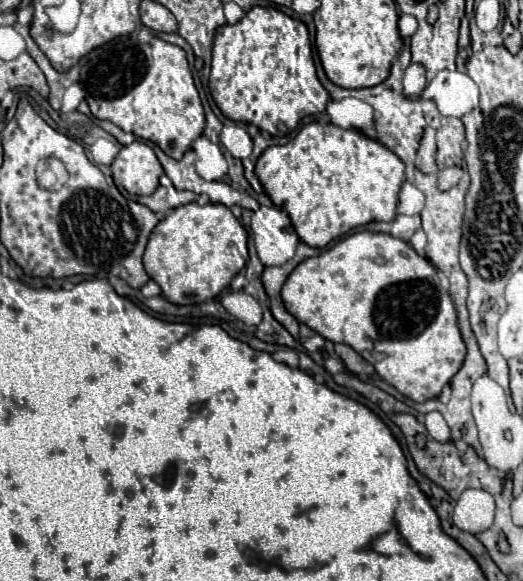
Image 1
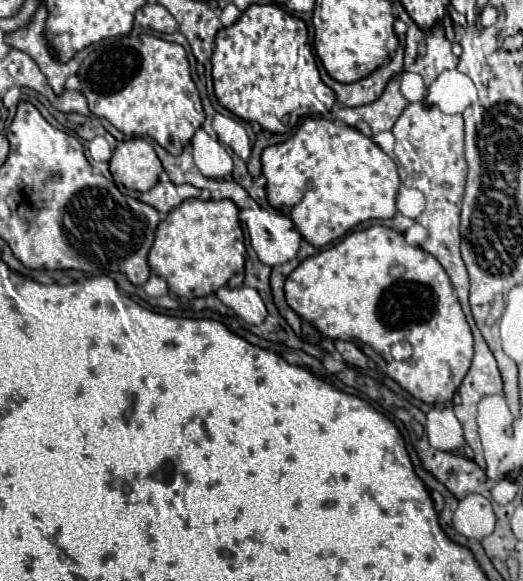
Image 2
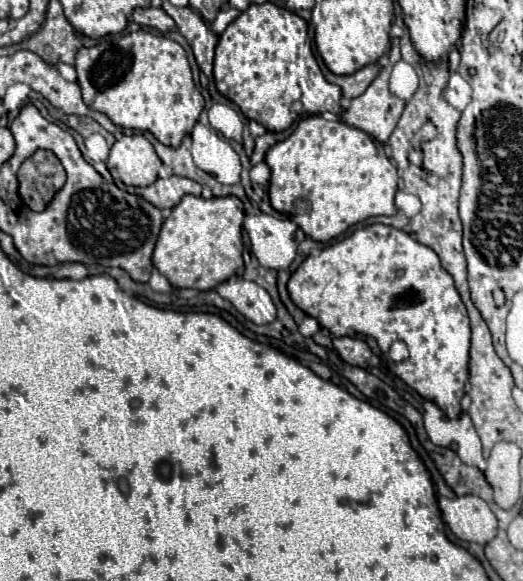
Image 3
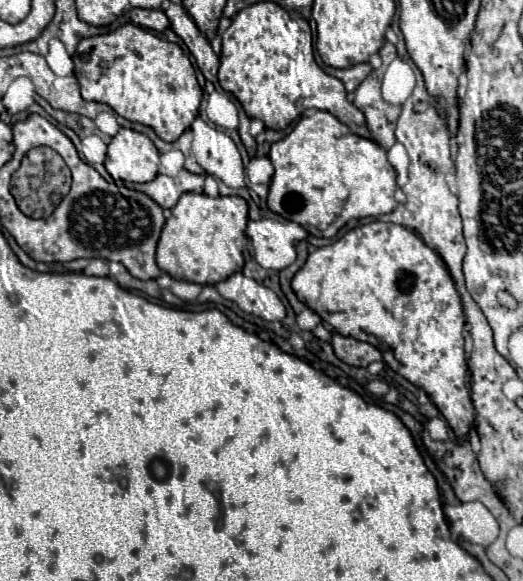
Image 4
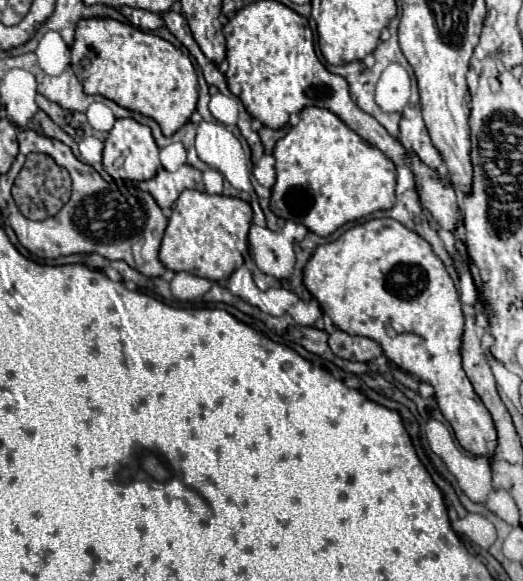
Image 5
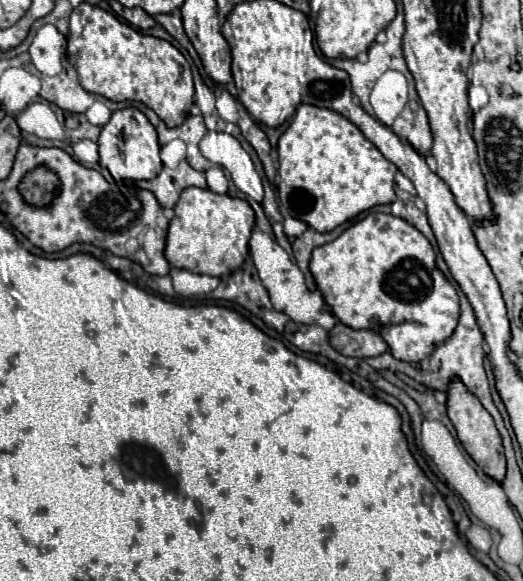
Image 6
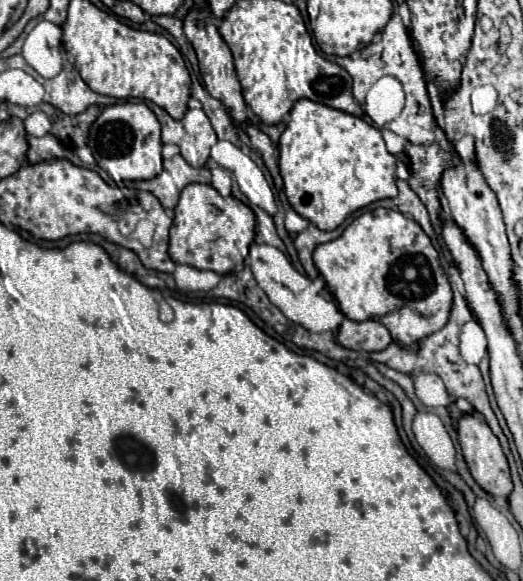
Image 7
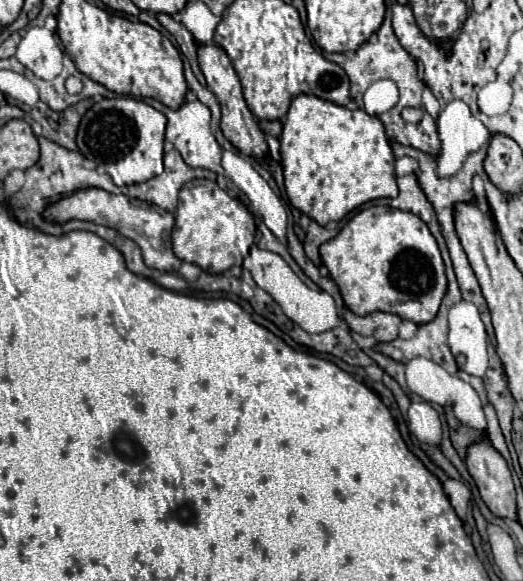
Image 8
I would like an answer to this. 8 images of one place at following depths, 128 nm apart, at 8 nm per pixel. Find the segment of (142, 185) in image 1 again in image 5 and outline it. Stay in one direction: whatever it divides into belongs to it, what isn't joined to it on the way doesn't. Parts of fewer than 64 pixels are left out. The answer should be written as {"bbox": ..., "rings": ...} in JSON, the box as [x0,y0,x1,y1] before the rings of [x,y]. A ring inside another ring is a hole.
{"bbox":[102,118,160,180],"rings":[[[132,118],[116,120],[114,128],[110,130],[110,134],[104,142],[104,160],[102,160],[102,164],[104,164],[104,170],[114,180],[150,180],[160,168],[158,146],[152,138],[150,128],[138,124]]]}

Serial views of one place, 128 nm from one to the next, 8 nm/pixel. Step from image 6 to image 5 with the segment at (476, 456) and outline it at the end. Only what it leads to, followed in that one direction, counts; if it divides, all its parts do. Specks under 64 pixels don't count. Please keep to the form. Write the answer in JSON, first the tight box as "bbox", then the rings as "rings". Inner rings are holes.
{"bbox":[304,218,496,456],"rings":[[[374,218],[364,224],[356,224],[338,240],[322,244],[314,250],[312,258],[304,266],[304,286],[318,300],[322,312],[330,316],[334,326],[348,334],[360,336],[360,332],[372,332],[372,328],[388,328],[388,332],[416,332],[416,336],[424,336],[424,340],[428,340],[428,356],[420,356],[420,372],[414,376],[434,388],[438,408],[450,422],[460,446],[474,456],[492,456],[496,448],[496,428],[492,416],[462,370],[460,340],[464,316],[460,298],[442,260],[432,252],[432,246],[424,238],[392,218]]]}

